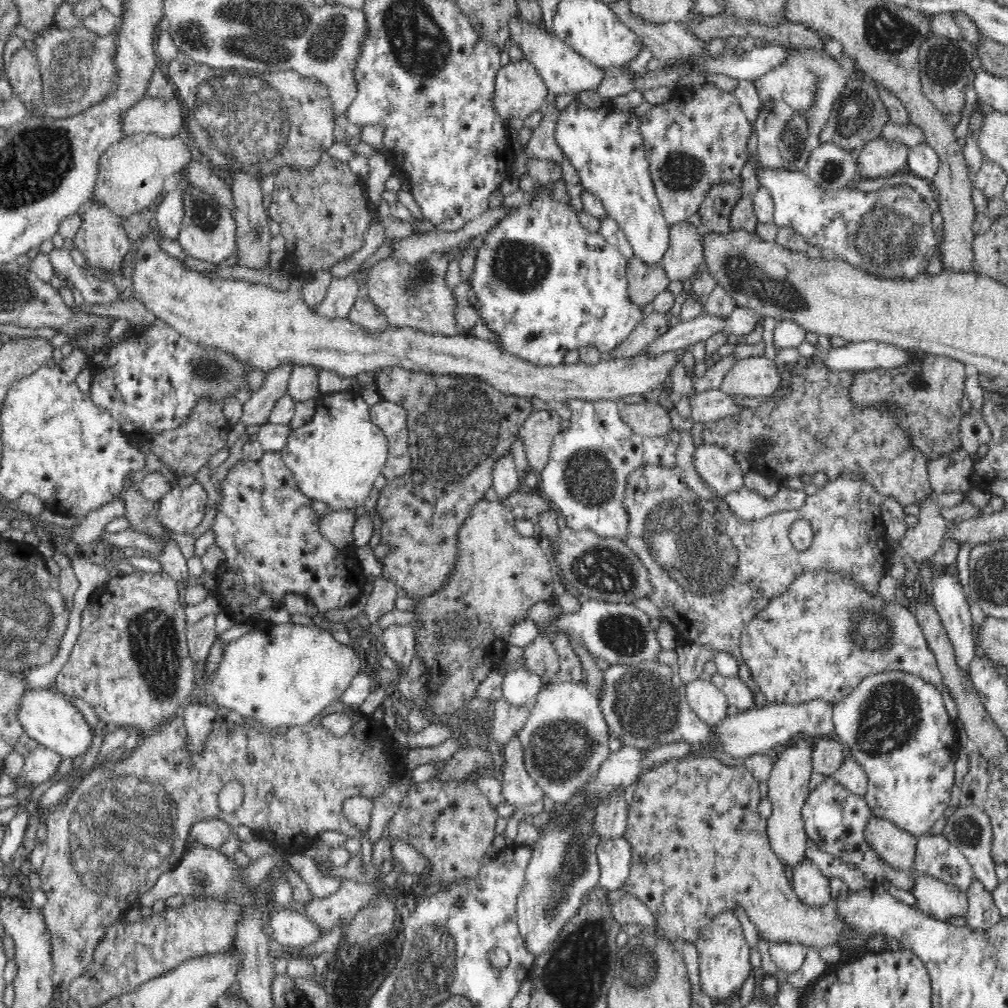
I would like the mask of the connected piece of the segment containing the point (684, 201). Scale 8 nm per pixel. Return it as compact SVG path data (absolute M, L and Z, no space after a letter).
M710 84L694 86L690 96L674 96L646 113L638 112L638 116L650 161L650 177L668 226L686 221L698 212L712 187L740 177L752 124L746 120L734 94Z

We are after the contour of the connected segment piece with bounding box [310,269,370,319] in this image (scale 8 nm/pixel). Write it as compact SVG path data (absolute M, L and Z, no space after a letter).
M360 269L357 273L353 272L346 277L333 280L322 302L310 309L328 319L337 319L338 317L346 319L357 299L360 288L366 285L368 272L370 269Z

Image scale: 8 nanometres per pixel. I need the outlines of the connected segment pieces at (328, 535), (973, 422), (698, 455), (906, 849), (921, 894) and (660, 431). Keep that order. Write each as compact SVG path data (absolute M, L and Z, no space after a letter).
M355 509L331 511L319 523L319 531L334 546L353 544L353 529L356 525Z
M973 408L960 420L960 439L963 448L969 453L969 458L977 456L980 444L990 442L992 433L985 424L981 412Z
M701 443L694 450L694 467L720 499L744 485L744 472L724 448Z
M874 816L866 824L865 838L895 870L909 872L913 868L917 836L898 828L890 820Z
M927 874L913 877L913 880L914 888L910 891L916 897L914 908L918 912L938 921L949 921L967 914L967 894L962 893L959 886L946 884Z
M644 401L641 404L620 406L619 416L642 437L666 437L673 431L669 411L660 404Z

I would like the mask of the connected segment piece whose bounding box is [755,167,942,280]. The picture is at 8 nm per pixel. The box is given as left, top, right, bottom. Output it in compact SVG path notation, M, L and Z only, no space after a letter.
M756 167L756 177L760 182L760 187L766 188L773 199L775 206L773 214L773 222L778 227L791 228L802 235L806 243L810 246L818 246L821 250L821 258L825 260L844 260L851 266L861 268L862 271L869 272L870 275L883 276L886 280L913 280L914 276L921 275L930 268L930 264L934 264L934 260L938 260L938 252L942 252L942 228L938 228L938 224L934 224L934 208L930 208L930 204L926 203L926 196L922 196L922 192L916 192L908 186L894 186L890 188L880 188L876 192L862 192L862 188L840 188L835 191L832 189L822 189L807 175L804 171L790 171L788 168L778 168L774 171L762 171Z

